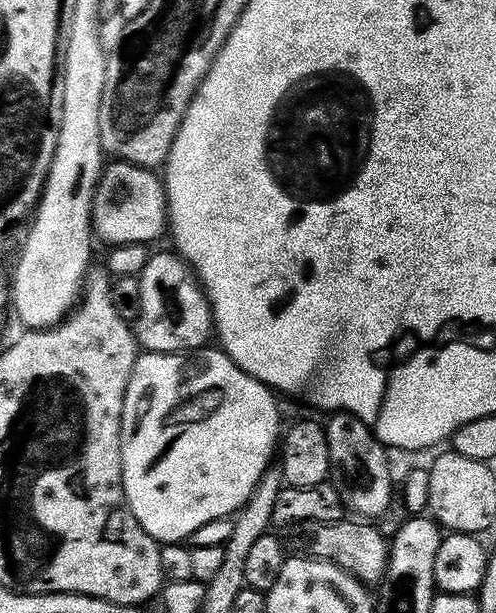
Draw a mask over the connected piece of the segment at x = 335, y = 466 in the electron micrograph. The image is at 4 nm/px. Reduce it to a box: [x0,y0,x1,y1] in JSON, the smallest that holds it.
[324,411,395,519]

